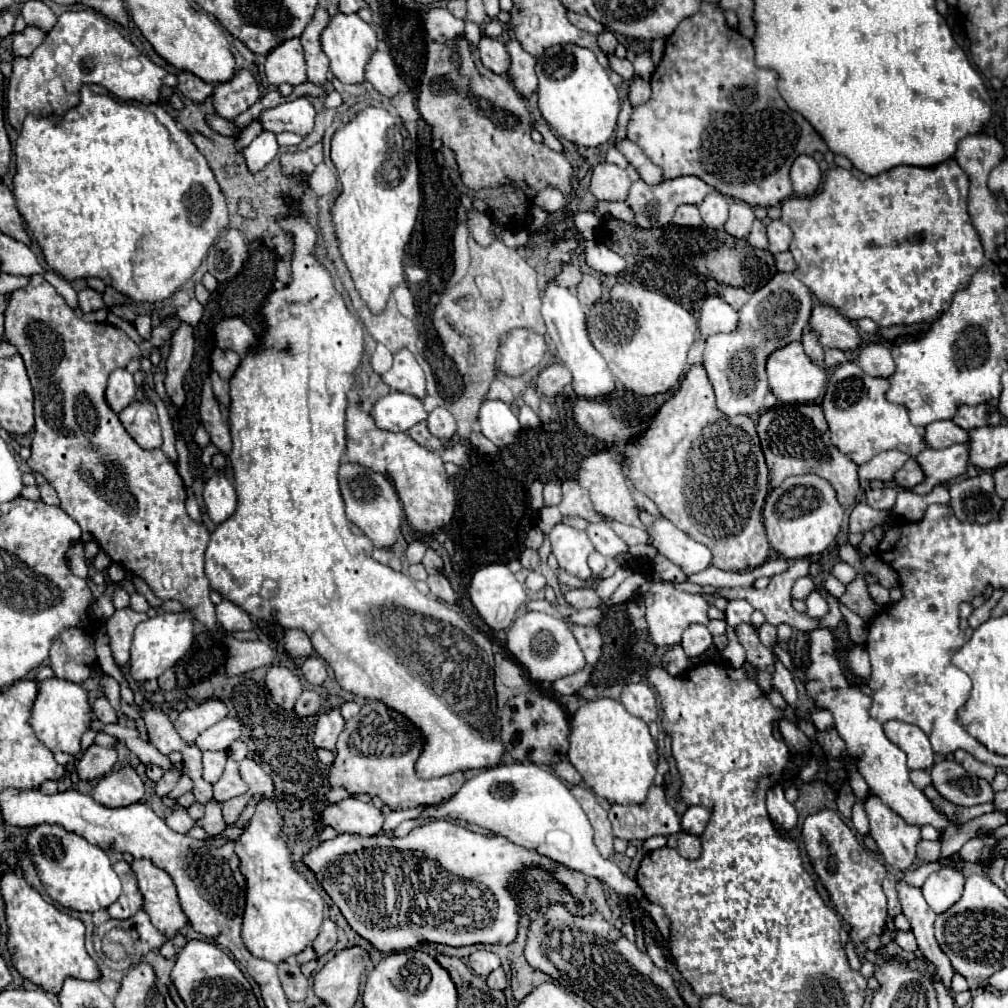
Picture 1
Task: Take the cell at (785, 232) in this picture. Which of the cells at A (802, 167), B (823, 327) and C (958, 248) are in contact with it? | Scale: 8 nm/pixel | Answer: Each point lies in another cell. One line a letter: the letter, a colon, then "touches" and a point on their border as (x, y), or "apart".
A: apart
B: apart
C: touches (790, 229)

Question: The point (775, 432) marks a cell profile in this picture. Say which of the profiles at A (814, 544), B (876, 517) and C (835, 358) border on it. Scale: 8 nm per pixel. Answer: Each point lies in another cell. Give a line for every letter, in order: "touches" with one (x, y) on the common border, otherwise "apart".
A: touches (820, 477)
B: touches (854, 504)
C: apart

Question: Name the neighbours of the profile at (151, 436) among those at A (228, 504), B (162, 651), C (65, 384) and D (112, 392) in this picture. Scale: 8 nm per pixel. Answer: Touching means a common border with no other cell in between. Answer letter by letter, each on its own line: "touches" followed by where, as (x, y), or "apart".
A: apart
B: apart
C: touches (132, 437)
D: touches (126, 406)

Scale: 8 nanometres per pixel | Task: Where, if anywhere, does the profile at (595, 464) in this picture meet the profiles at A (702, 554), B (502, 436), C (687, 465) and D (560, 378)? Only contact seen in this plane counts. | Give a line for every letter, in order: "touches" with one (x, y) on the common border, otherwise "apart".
A: touches (639, 519)
B: apart
C: touches (613, 454)
D: apart

